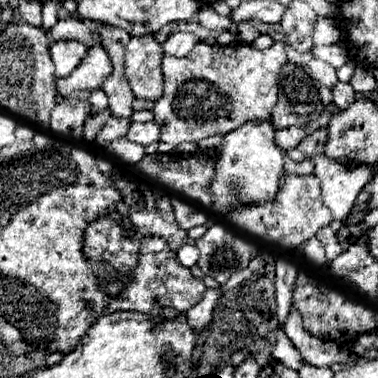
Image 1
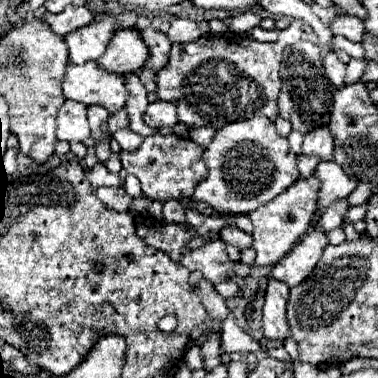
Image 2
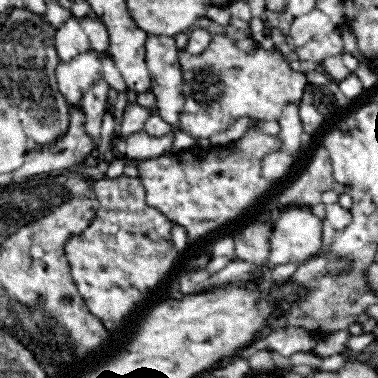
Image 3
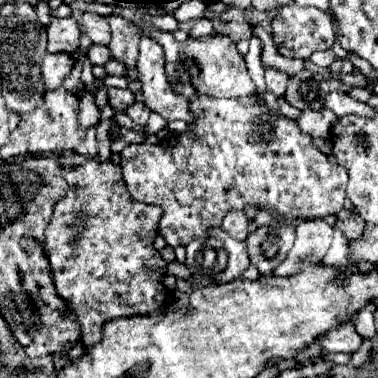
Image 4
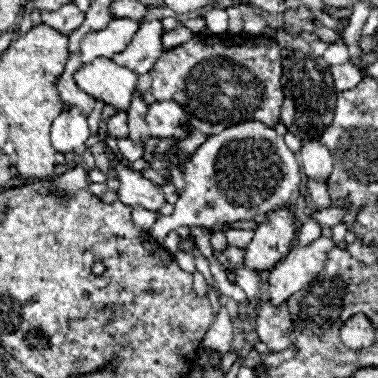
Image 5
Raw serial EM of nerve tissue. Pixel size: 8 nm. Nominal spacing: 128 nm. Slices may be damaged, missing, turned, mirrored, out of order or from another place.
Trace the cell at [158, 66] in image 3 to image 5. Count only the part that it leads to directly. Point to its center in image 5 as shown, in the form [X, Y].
[122, 8]

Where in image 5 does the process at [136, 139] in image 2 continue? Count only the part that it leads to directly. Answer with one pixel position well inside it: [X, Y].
[129, 151]

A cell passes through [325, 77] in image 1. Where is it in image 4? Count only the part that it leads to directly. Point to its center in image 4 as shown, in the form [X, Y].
[324, 59]

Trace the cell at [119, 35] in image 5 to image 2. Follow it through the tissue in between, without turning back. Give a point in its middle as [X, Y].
[89, 43]

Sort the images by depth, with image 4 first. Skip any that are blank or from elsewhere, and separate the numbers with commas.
4, 3, 1, 2, 5

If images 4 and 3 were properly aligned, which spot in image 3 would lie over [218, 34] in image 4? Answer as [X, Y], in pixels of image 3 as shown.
[229, 45]

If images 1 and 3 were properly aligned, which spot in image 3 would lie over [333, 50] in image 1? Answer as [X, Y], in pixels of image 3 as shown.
[348, 48]

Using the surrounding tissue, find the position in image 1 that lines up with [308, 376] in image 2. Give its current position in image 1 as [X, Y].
[315, 364]

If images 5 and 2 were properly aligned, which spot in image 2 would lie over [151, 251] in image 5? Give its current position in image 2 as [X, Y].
[151, 251]

